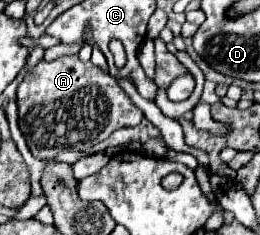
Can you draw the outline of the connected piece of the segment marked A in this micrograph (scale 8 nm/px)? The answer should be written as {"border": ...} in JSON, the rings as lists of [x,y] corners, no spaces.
{"border":[[[62,56],[52,62],[40,60],[38,66],[28,72],[22,84],[18,86],[18,124],[32,156],[40,160],[54,158],[64,148],[90,150],[98,142],[106,140],[116,128],[140,124],[142,116],[142,110],[132,104],[128,94],[110,76],[106,76],[92,62],[80,62],[78,56]]]}

